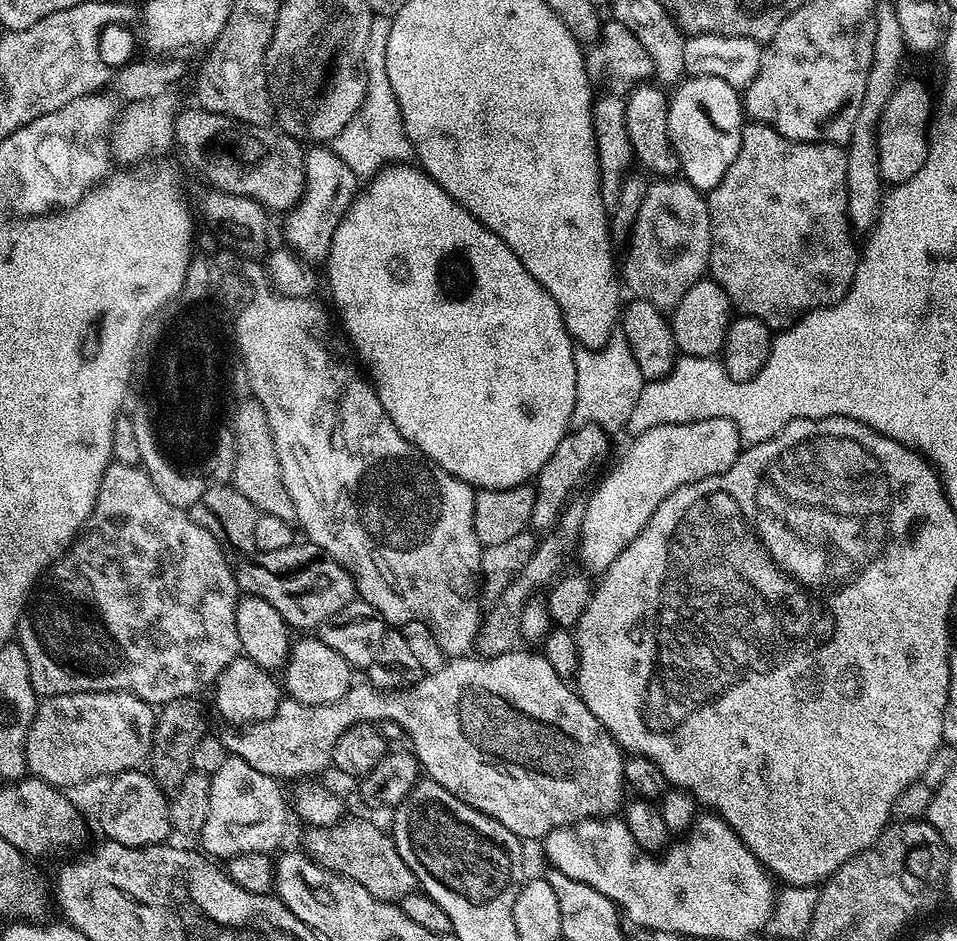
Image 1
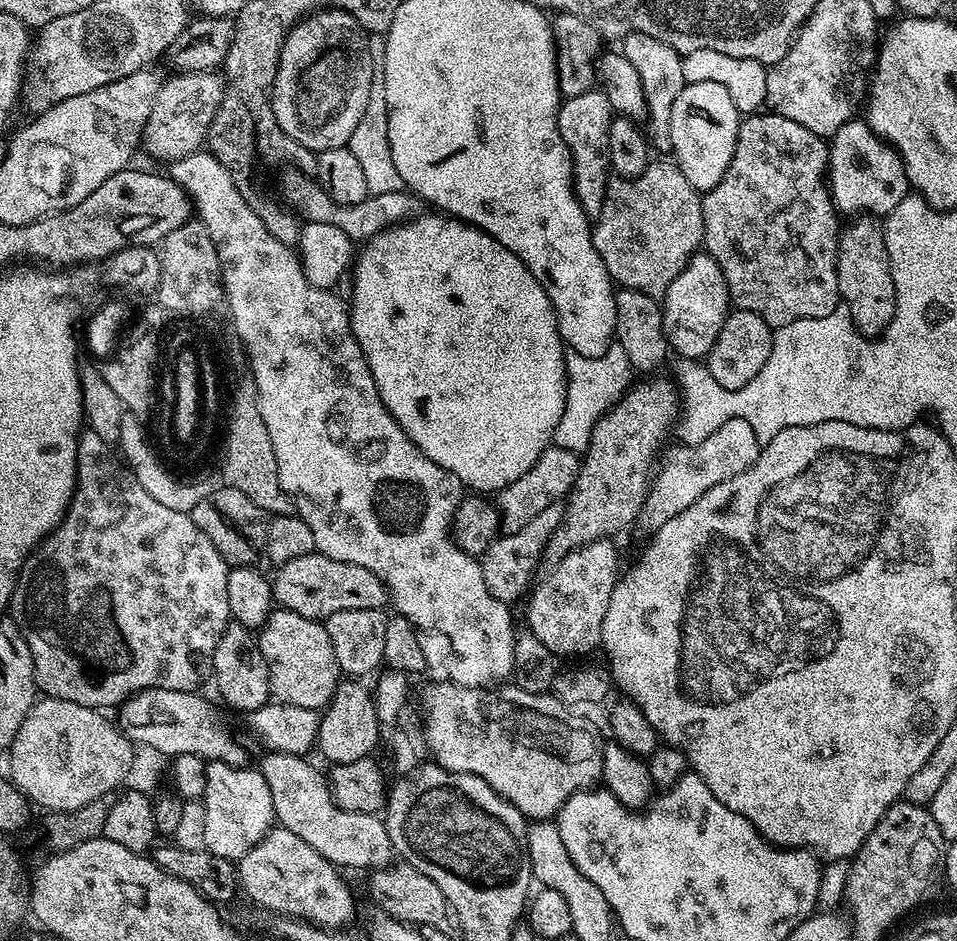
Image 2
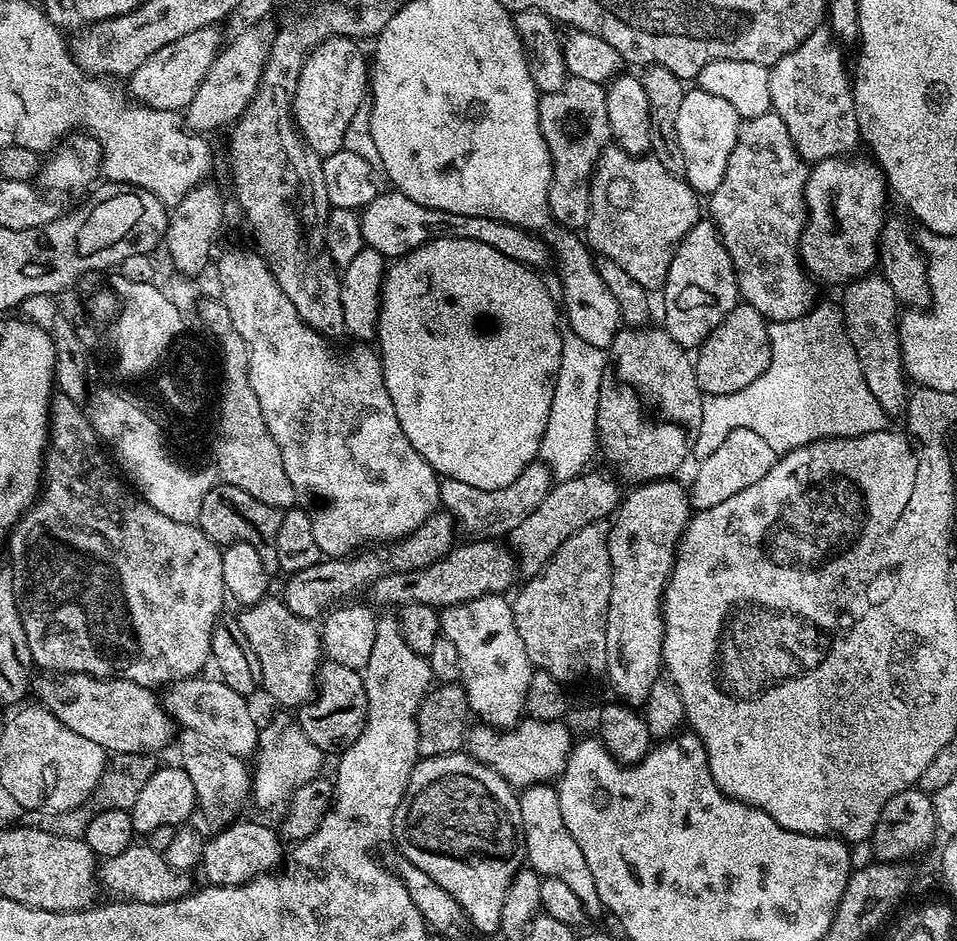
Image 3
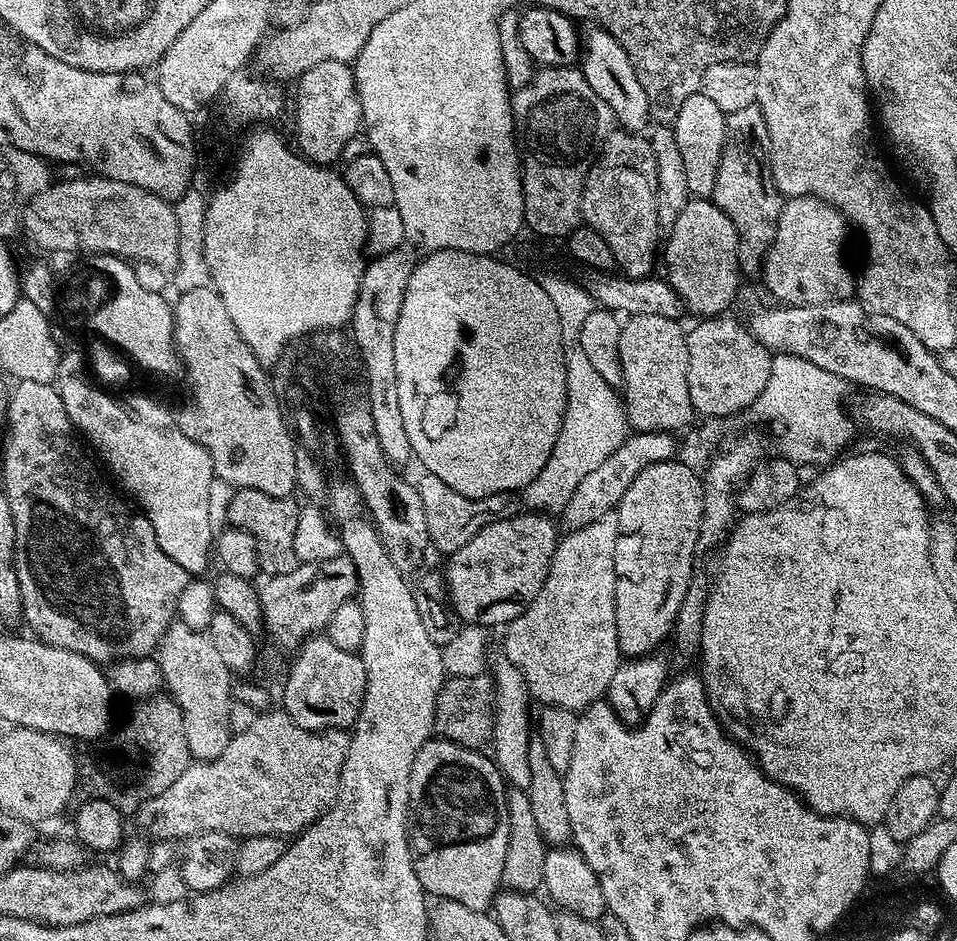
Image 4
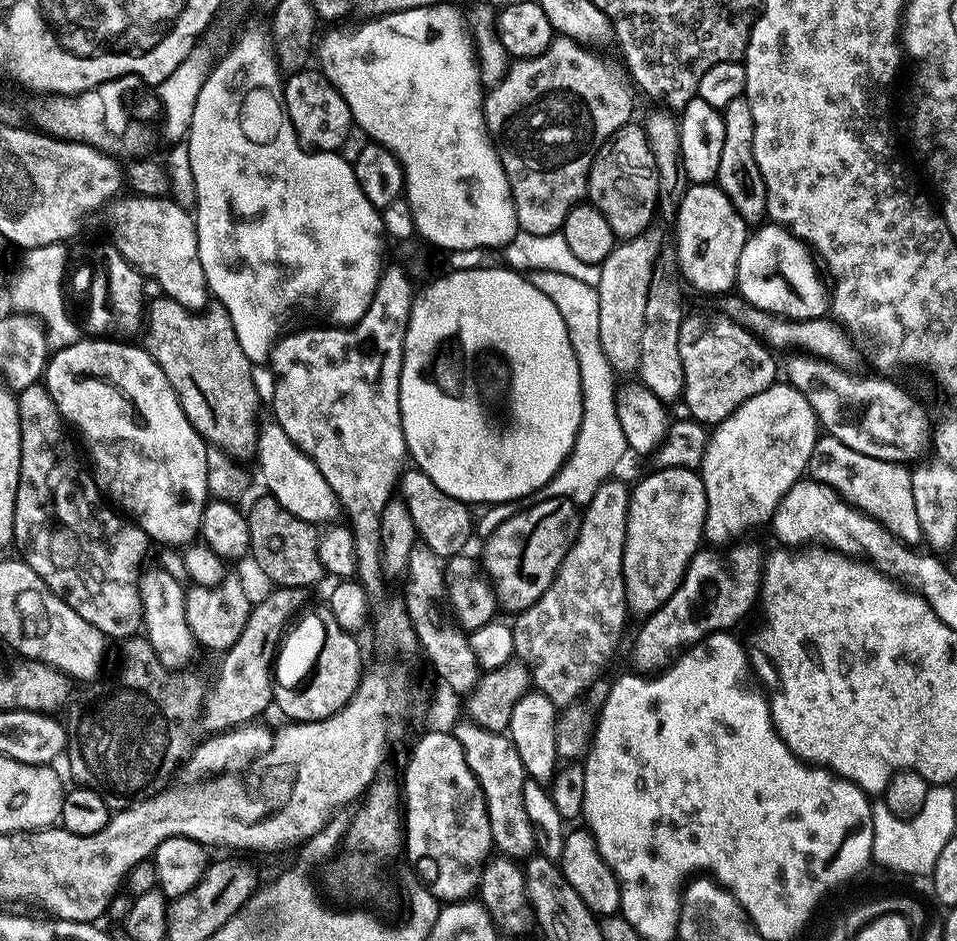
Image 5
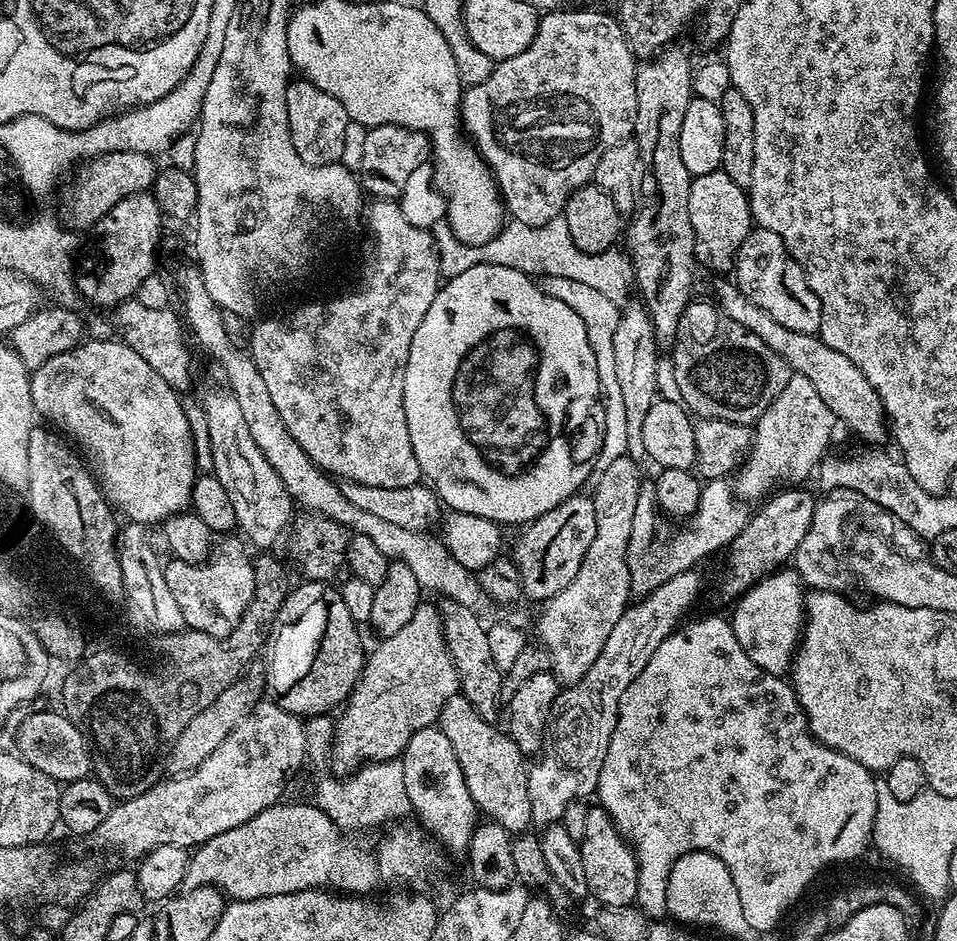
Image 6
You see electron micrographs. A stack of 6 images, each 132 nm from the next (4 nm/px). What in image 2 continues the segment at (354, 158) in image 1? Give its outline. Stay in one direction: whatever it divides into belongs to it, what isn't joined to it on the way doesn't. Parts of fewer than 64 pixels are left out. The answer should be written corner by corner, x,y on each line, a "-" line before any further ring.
380,34
373,35
369,39
368,49
372,55
370,102
366,106
366,114
362,114
362,122
354,126
354,134
350,134
346,145
354,154
354,158
358,158
358,162
362,165
362,175
366,178
366,190
370,196
405,191
402,174
398,174
398,166
394,166
394,158
390,154
386,82
384,81
384,41
385,37

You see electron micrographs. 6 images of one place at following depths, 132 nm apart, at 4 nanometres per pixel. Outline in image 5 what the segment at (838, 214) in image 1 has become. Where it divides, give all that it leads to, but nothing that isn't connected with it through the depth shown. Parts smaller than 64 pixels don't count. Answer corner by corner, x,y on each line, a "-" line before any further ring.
744,96
734,98
730,106
722,109
724,118
724,137
722,138
722,158
718,158
718,174
715,183
730,198
734,210
749,226
765,223
768,214
766,202
766,182
762,182
762,170
754,162
754,110

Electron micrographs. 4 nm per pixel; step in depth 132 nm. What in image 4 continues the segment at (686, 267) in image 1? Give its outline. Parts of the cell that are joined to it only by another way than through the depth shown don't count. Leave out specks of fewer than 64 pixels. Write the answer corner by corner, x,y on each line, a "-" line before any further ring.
613,130
604,139
600,155
588,171
582,198
582,220
606,238
610,250
614,250
616,268
629,280
653,275
656,260
658,264
662,229
658,220
657,186
658,174
650,140
635,132

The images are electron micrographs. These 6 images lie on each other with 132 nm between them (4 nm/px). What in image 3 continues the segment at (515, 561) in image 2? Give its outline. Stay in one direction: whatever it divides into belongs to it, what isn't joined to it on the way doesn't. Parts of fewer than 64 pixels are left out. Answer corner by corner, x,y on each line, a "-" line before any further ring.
585,471
573,480
553,483
546,498
542,498
542,506
538,506
538,510
534,510
534,514
530,514
520,525
514,526
510,547
519,571
523,575
525,572
525,577
539,576
540,571
548,564
548,559
560,549
566,538
578,534
578,530
588,524
607,521
619,509
622,499
619,488
621,485
611,475
599,476
592,471

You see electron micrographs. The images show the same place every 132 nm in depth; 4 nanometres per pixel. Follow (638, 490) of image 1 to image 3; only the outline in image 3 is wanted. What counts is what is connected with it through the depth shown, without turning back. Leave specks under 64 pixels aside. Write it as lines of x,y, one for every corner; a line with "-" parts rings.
745,427
732,430
726,442
697,465
699,468
692,488
690,484
690,503
693,509
709,509
710,506
716,506
719,502
733,497
747,486
752,486
769,472
770,466
775,464
777,459
778,453
754,433
754,430
747,430

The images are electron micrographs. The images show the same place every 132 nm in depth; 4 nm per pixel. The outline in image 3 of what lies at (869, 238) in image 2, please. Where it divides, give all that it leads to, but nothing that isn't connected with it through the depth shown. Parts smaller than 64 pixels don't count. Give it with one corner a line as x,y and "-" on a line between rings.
869,274
851,281
843,292
844,330
862,366
866,386
870,386
870,394
874,394
874,398
889,417
896,418
899,412
901,415
907,409
910,384
906,379
904,359
900,356
900,322
898,311
896,312
898,301
894,290
890,282
884,280
883,275

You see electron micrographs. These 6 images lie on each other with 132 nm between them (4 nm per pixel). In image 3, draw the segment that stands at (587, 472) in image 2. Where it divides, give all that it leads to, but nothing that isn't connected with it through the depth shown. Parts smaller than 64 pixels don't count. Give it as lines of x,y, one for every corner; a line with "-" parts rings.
621,327
612,343
608,367
604,370
600,387
600,409
596,423
598,452
612,463
611,471
621,481
647,482
675,477
676,471
690,460
692,447
702,426
705,397
696,381
693,357
678,342
674,342
663,327
652,327

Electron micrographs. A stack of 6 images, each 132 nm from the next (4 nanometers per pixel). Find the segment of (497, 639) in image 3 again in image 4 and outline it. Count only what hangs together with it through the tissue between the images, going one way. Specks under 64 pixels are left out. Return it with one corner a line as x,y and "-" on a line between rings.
506,658
493,659
490,664
492,683
496,686
496,703
490,741
491,759
501,776
511,787
527,790
530,786
530,762
528,761
528,700
530,693
522,674

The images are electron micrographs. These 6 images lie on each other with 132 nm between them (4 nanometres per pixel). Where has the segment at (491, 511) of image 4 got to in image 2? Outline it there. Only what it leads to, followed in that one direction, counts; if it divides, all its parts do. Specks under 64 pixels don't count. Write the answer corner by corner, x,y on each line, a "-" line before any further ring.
550,446
542,450
538,462
534,462
534,466
530,466
530,470
522,474
522,478
514,478
514,482
500,489
495,497
494,503
500,517
500,532
514,534
514,530
522,530
522,526
526,526
530,518
542,514
546,506
561,503
576,484
581,463
581,457
577,453
565,448

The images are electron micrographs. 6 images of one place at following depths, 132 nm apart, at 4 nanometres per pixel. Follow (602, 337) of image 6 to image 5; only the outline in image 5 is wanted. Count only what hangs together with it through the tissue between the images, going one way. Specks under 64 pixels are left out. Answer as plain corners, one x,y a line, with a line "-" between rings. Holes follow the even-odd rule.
534,270
527,273
528,281
562,314
566,322
566,334
570,334
570,346
574,346
574,358
578,358
578,374
582,382
582,422
578,426
576,441
568,461
560,467
554,478
542,489
544,496
561,496
573,500
578,506
586,506
590,498
613,475
620,464
624,452
629,451
626,434
618,423
616,409
616,390
618,378
606,354
602,354
602,338
598,338
598,294
596,285
581,282
571,274
558,274
558,270
-
617,379
617,380
616,380

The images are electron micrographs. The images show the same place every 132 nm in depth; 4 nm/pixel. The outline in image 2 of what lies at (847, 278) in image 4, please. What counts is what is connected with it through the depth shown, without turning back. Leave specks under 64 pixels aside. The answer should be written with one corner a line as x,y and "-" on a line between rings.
867,119
847,120
830,138
826,179
832,193
832,205
837,213
851,218
857,214
871,214
877,218
887,216
904,196
909,195
910,185
902,158
891,144
872,131

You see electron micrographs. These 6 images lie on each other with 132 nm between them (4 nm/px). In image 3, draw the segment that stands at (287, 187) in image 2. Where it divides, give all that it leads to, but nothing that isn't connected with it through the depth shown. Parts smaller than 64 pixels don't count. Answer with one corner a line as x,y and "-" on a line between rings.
395,190
387,191
381,191
358,212
365,245
385,258
405,256
407,252
421,248
428,241
437,240
441,236
442,238
466,238
470,242
482,242
486,246
494,246
494,250
506,254
506,258
514,258
514,262
524,264
533,270
541,270
540,268
553,263
552,250
543,235
485,216
439,212
414,202
414,198
406,194

